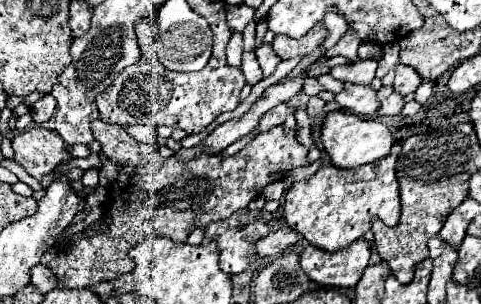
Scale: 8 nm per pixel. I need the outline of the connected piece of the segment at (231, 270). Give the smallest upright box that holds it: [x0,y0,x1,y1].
[203,209,281,275]

